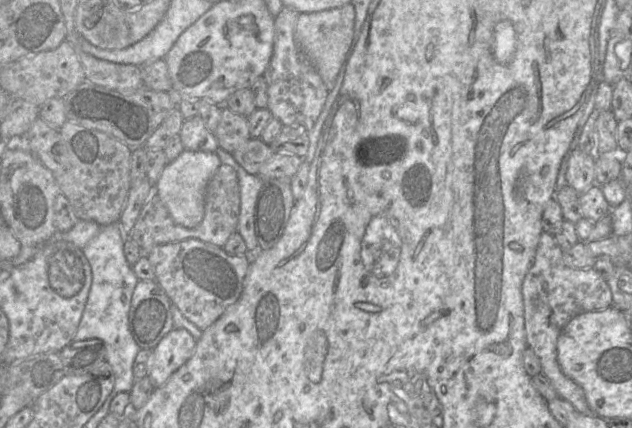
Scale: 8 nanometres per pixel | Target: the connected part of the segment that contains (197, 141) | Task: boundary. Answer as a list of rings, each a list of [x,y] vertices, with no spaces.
[[[200,116],[186,119],[179,133],[184,149],[215,152],[219,148],[217,137],[204,124]]]

